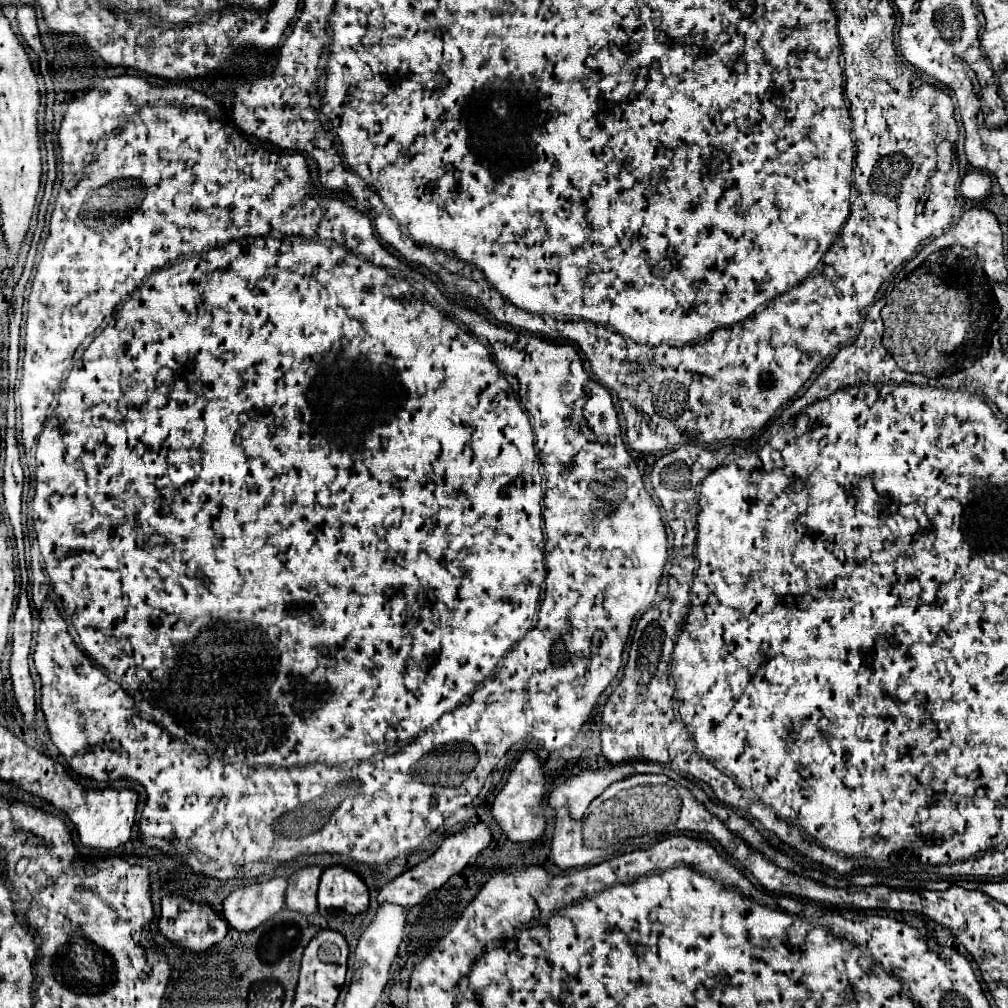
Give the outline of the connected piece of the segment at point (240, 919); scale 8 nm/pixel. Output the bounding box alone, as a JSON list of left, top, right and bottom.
[224,877,288,931]

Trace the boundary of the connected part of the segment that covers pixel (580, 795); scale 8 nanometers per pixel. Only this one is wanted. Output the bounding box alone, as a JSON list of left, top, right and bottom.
[550,763,632,819]

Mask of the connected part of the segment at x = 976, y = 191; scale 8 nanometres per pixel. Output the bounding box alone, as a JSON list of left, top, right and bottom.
[960,171,992,200]

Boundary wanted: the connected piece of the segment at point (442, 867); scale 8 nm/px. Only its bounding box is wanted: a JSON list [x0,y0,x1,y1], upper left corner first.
[378,821,492,907]

